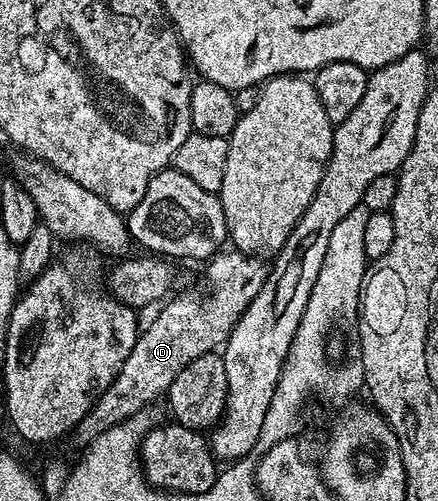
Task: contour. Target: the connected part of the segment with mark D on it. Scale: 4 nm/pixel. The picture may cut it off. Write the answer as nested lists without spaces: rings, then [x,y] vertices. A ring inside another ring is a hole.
[[[224,248],[215,254],[206,263],[207,271],[203,278],[207,281],[207,290],[211,294],[179,294],[172,302],[164,301],[159,306],[159,314],[153,321],[146,323],[142,327],[139,339],[133,344],[133,352],[129,352],[129,360],[121,364],[121,372],[105,388],[105,392],[93,404],[93,408],[84,418],[79,421],[77,435],[83,441],[83,444],[89,444],[101,432],[113,428],[117,424],[124,422],[127,418],[133,418],[140,413],[149,402],[160,398],[167,393],[174,377],[187,364],[197,360],[199,356],[211,351],[218,351],[226,343],[227,337],[231,334],[231,329],[235,327],[236,322],[249,308],[253,296],[261,292],[261,284],[267,279],[268,263],[262,257],[254,254],[242,254],[241,251],[234,248]]]

